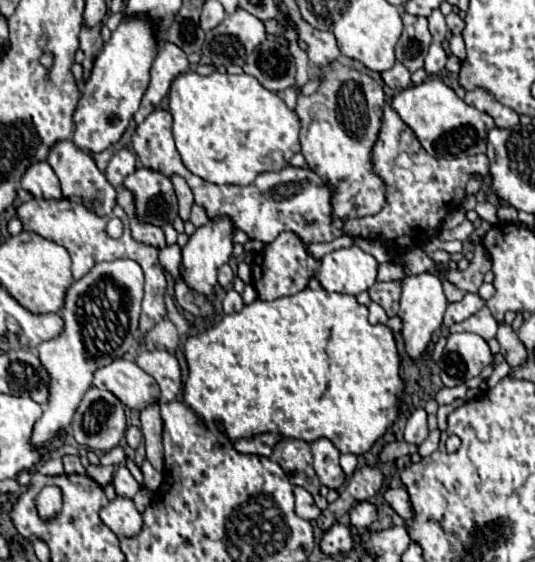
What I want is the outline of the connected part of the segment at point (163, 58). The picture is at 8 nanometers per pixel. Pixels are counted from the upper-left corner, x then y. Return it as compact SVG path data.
M166 42L162 46L162 50L158 52L154 64L152 64L152 70L150 70L150 86L142 98L142 104L134 115L134 120L137 124L143 122L145 118L154 112L154 108L164 100L164 96L168 94L168 88L172 84L172 80L182 74L182 72L188 72L190 64L188 64L188 58L186 58L186 52L180 50L176 44L172 42Z

